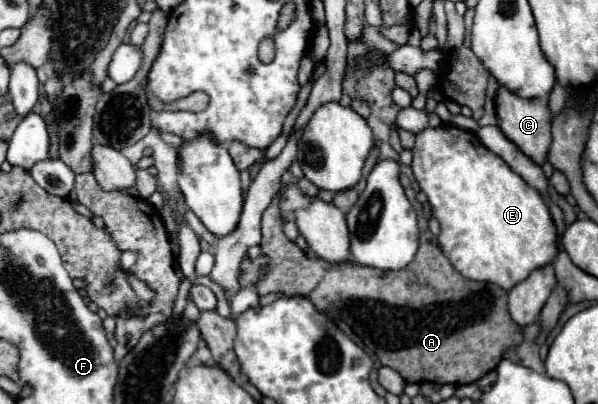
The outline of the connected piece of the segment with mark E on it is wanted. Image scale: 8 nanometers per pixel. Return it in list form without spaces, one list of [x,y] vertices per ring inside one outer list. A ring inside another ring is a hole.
[[[442,122],[438,128],[426,128],[416,134],[412,154],[414,178],[420,184],[420,190],[426,194],[436,220],[440,222],[440,248],[464,278],[492,282],[504,290],[510,290],[518,282],[526,280],[532,270],[554,260],[558,252],[556,228],[540,192],[512,172],[512,168],[500,156],[484,148],[474,132],[456,128],[450,122]]]

